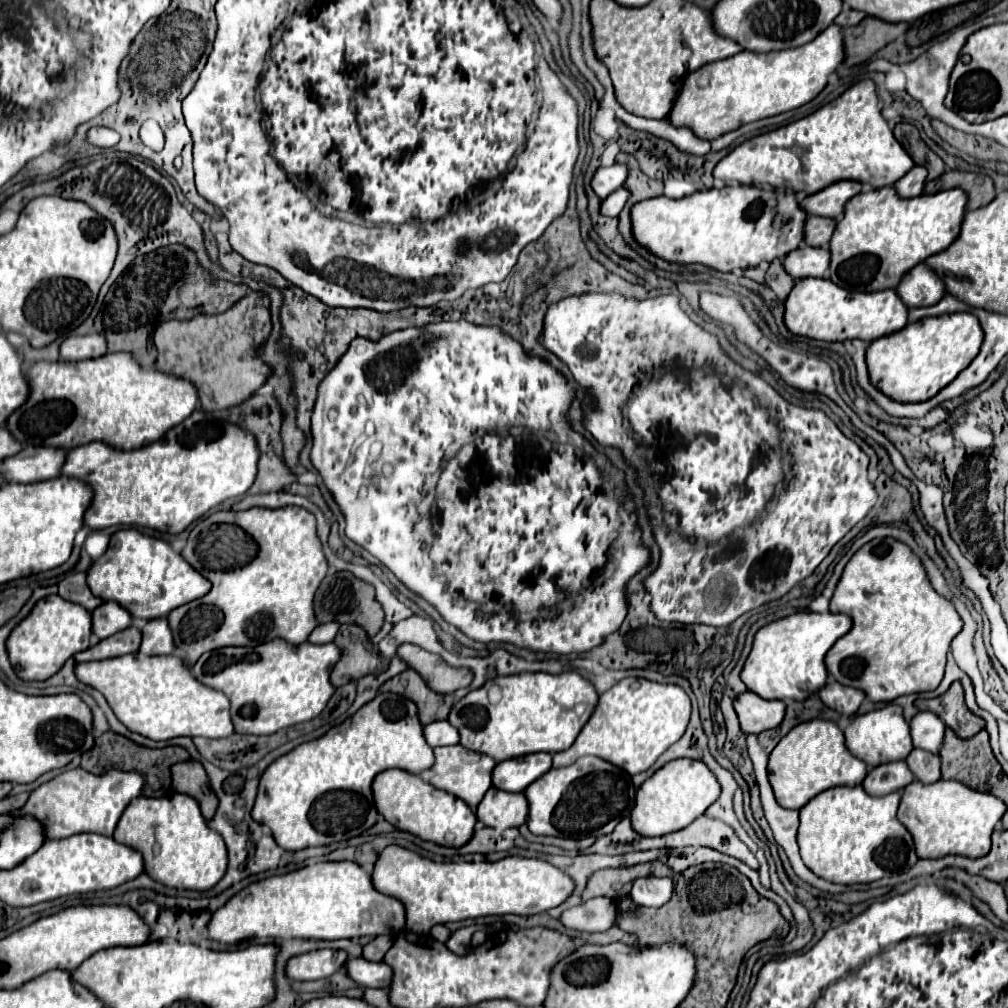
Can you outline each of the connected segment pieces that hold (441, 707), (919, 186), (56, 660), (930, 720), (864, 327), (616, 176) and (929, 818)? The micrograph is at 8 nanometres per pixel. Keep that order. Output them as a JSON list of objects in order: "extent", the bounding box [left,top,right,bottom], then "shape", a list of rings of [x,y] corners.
[{"extent":[383,668,455,724],"shape":[[[411,668],[391,678],[387,684],[383,684],[385,692],[401,694],[409,700],[413,700],[419,706],[419,720],[423,724],[431,724],[437,720],[447,720],[449,708],[453,708],[455,698],[453,694],[437,694],[433,692],[417,672]]]},{"extent":[895,166,927,198],"shape":[[[915,166],[901,180],[895,182],[895,190],[901,198],[915,198],[915,196],[923,194],[925,182],[927,182],[927,168],[925,166]]]},{"extent":[7,596,91,680],"shape":[[[47,596],[37,602],[31,614],[19,622],[7,640],[9,660],[23,680],[47,680],[61,670],[61,666],[73,658],[77,652],[89,648],[91,638],[91,612],[63,600],[61,596]]]},{"extent":[909,712,945,752],"shape":[[[919,712],[909,724],[911,724],[911,738],[915,748],[927,752],[939,750],[945,732],[945,724],[939,716],[935,716],[933,712]]]},{"extent":[785,278,909,342],"shape":[[[801,278],[795,282],[789,298],[785,300],[787,328],[793,334],[825,342],[843,342],[847,338],[873,342],[905,328],[907,320],[909,308],[893,288],[881,292],[849,292],[827,278]]]},{"extent":[591,164,629,200],"shape":[[[613,164],[609,168],[599,168],[591,180],[591,186],[597,192],[597,196],[601,200],[605,200],[605,196],[609,196],[617,188],[621,188],[627,182],[627,178],[629,178],[629,166]]]},{"extent":[897,780,1003,858],"shape":[[[915,780],[903,790],[897,818],[913,834],[919,858],[941,858],[947,854],[981,858],[989,852],[991,834],[1003,814],[1003,800],[993,794],[977,792],[957,780],[937,780],[933,784]]]}]

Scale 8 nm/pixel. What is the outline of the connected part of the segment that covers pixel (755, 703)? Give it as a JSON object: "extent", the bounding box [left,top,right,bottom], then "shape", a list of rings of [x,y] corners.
{"extent":[735,692,785,734],"shape":[[[745,692],[735,700],[735,712],[745,734],[759,734],[769,728],[777,728],[785,716],[785,702],[763,700],[753,692]]]}

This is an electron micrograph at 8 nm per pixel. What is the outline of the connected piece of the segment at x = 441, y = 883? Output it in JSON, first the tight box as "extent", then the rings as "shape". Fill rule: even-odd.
{"extent":[373,846,575,934],"shape":[[[387,846],[373,870],[379,892],[399,898],[407,910],[407,930],[427,934],[435,924],[493,914],[543,914],[563,904],[575,890],[573,878],[539,858],[507,856],[497,862],[433,862],[413,850]]]}

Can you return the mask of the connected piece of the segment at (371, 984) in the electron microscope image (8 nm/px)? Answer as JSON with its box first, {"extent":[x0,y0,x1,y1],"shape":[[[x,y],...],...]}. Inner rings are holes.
{"extent":[345,958,393,988],"shape":[[[351,958],[345,964],[345,968],[347,968],[347,974],[363,988],[389,988],[393,980],[393,970],[385,962]]]}

